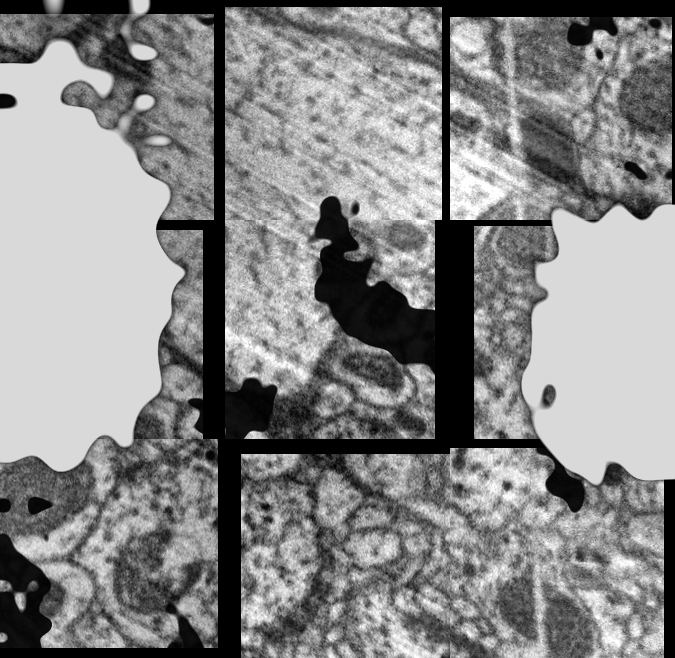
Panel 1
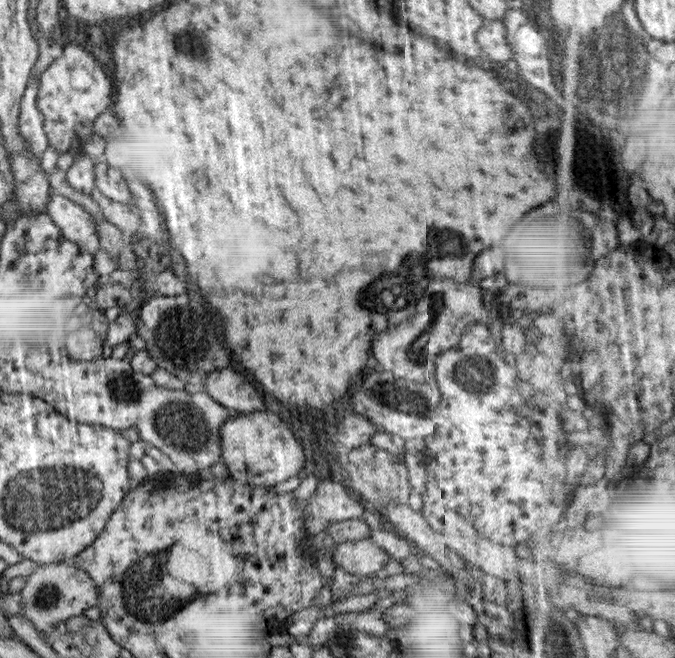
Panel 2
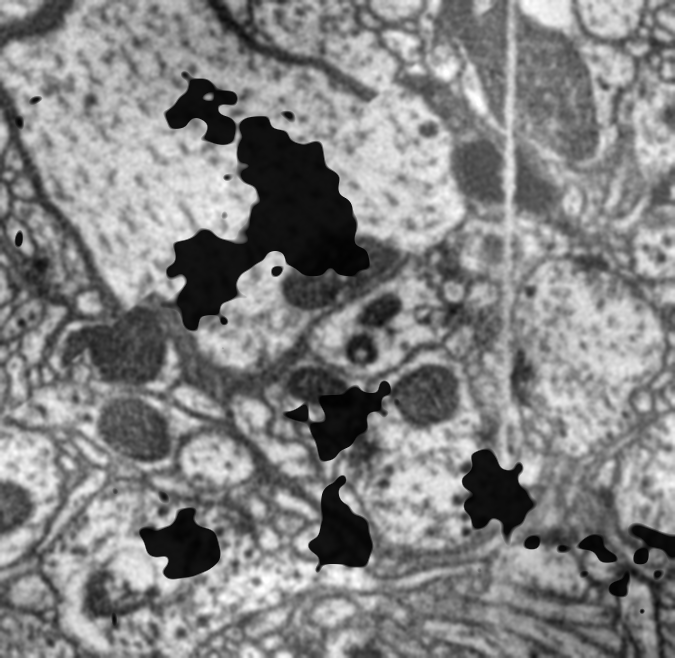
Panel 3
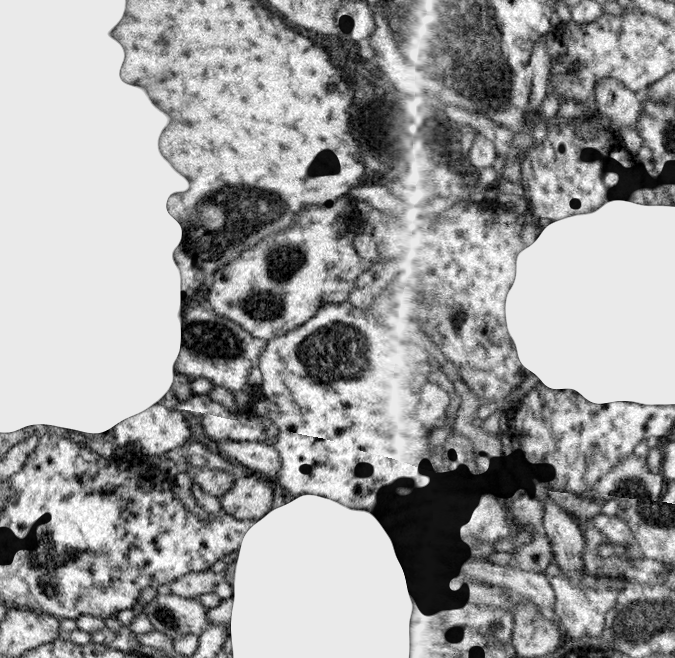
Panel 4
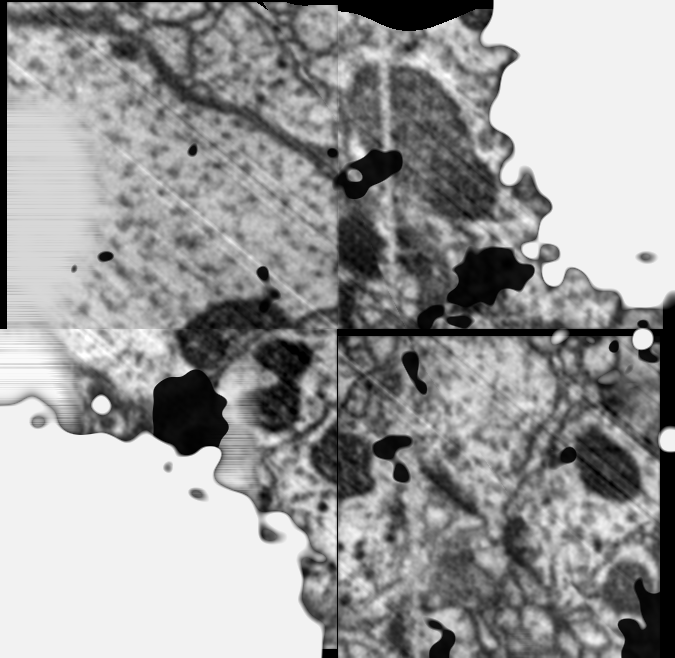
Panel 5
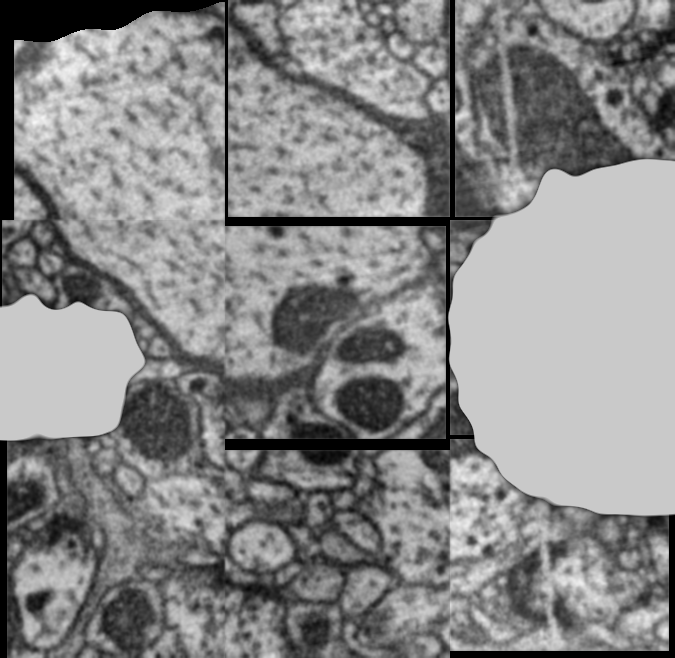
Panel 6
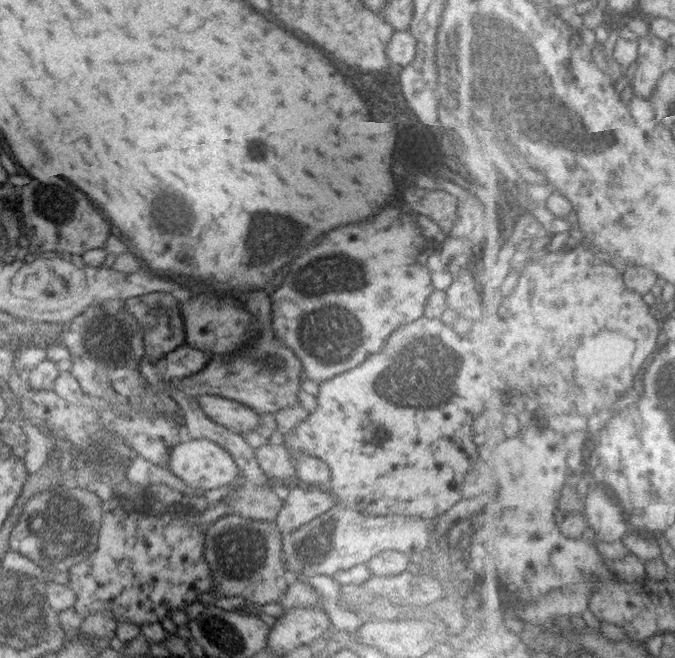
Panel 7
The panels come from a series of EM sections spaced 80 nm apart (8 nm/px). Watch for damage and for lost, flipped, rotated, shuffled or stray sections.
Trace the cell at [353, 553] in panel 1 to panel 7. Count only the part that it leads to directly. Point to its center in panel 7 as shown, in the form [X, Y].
[300, 507]

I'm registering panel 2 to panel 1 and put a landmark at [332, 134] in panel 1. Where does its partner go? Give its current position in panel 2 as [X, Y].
[392, 157]

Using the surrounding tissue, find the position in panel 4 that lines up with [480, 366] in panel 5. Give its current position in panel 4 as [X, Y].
[500, 267]

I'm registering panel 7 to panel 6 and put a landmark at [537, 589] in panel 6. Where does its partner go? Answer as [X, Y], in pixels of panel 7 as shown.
[479, 551]

